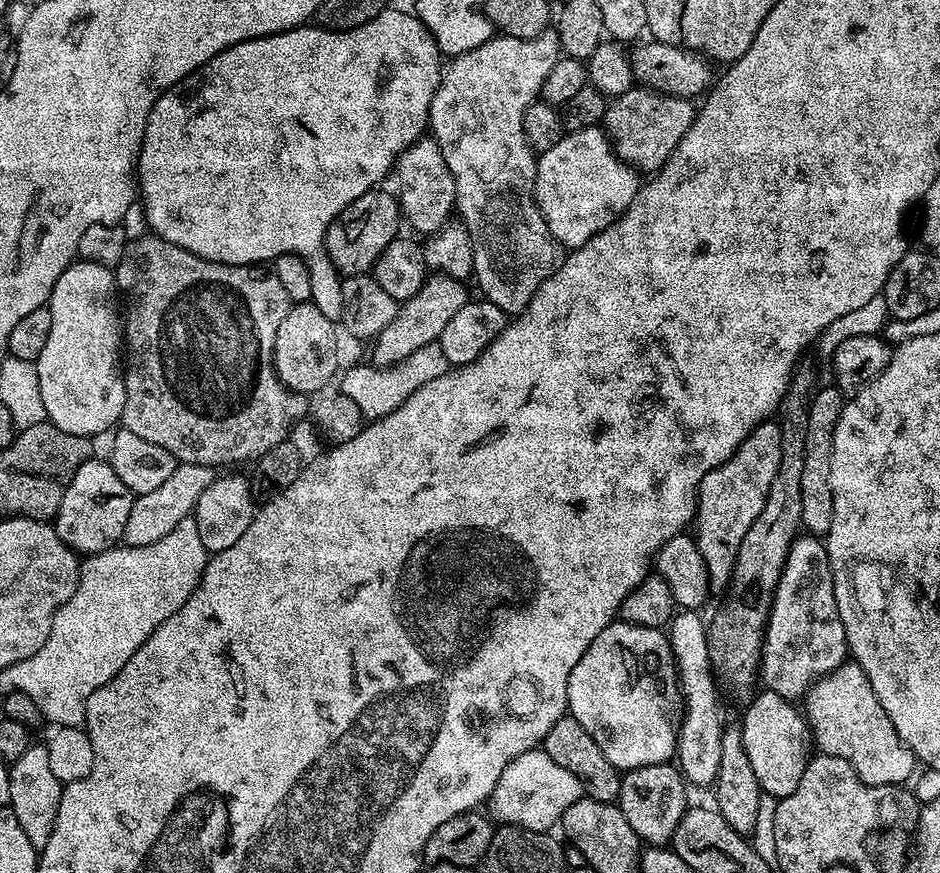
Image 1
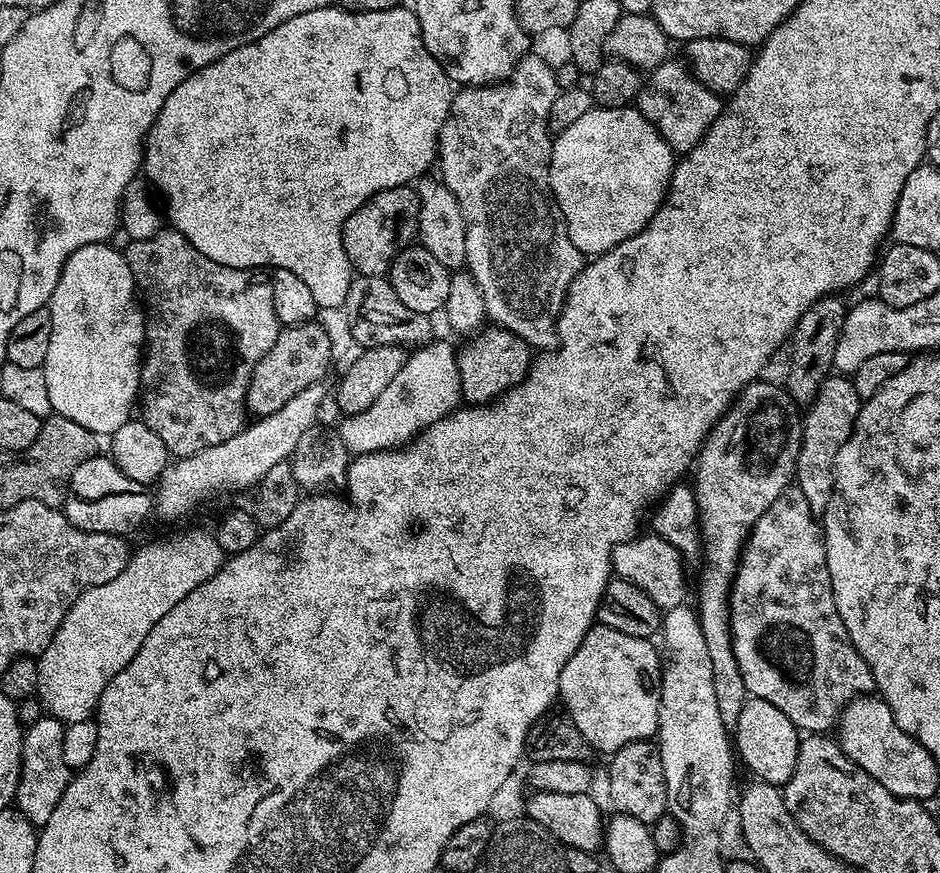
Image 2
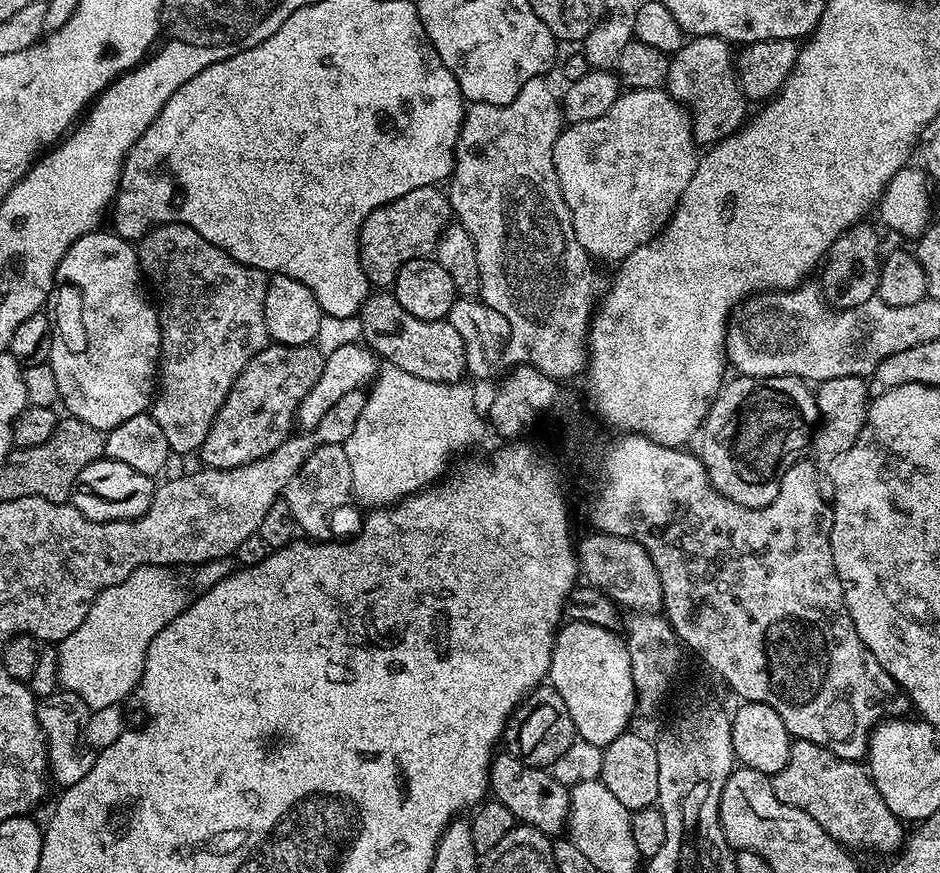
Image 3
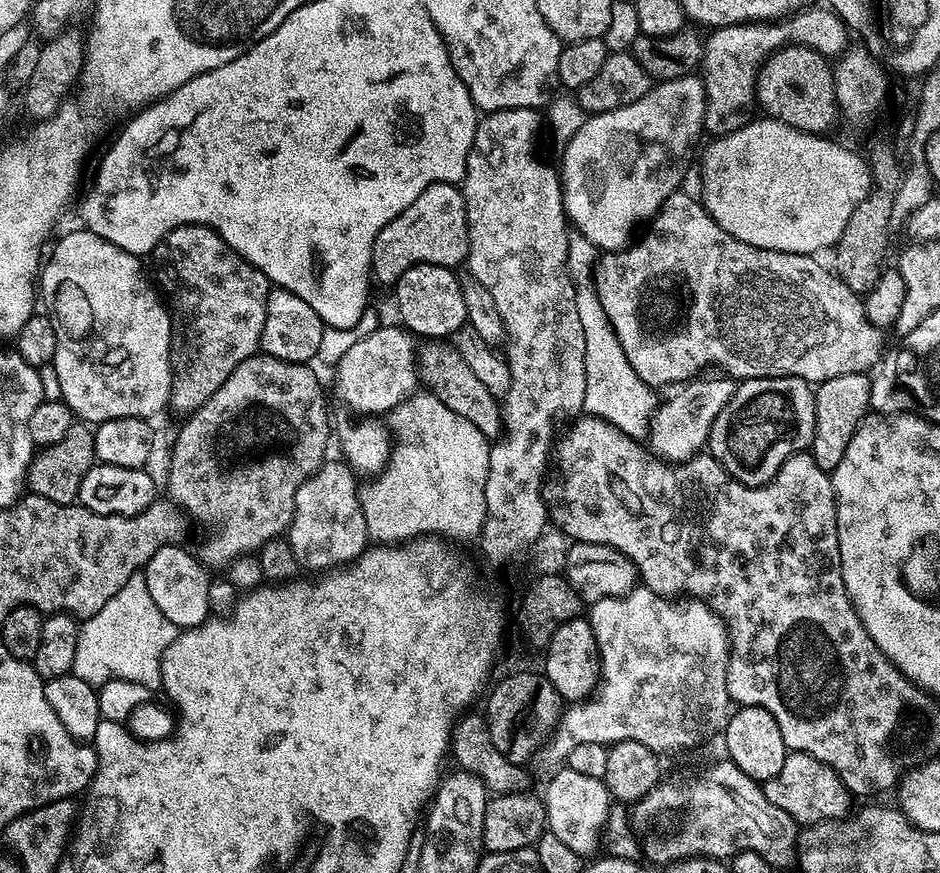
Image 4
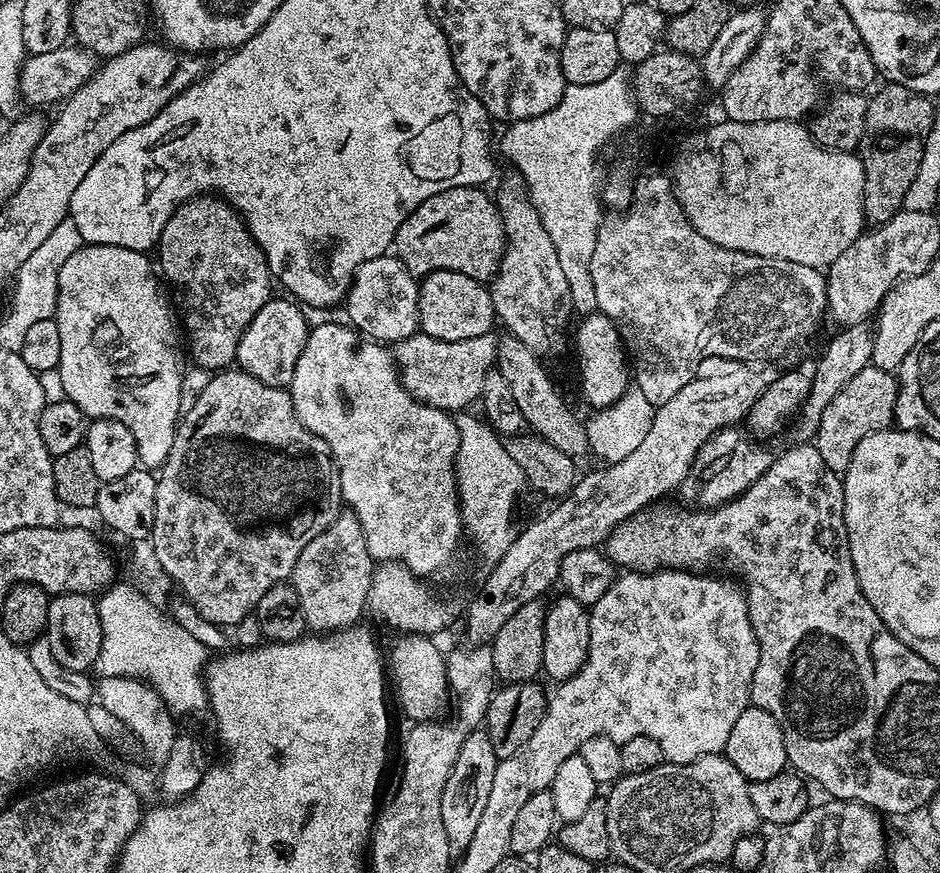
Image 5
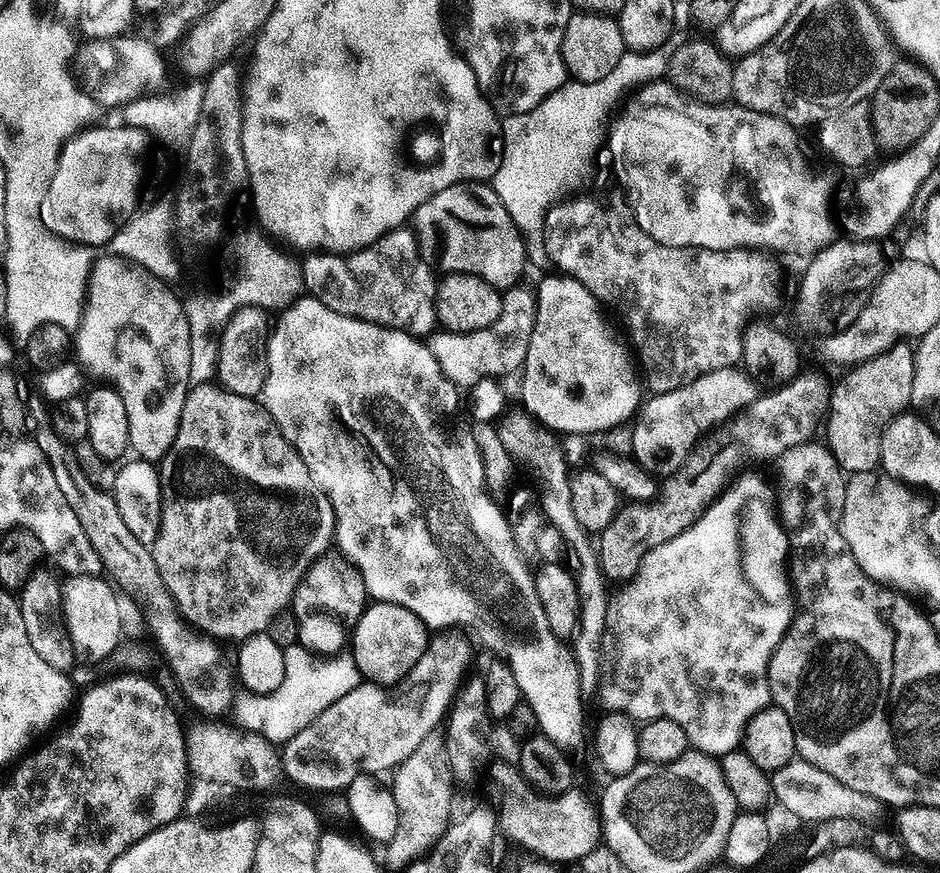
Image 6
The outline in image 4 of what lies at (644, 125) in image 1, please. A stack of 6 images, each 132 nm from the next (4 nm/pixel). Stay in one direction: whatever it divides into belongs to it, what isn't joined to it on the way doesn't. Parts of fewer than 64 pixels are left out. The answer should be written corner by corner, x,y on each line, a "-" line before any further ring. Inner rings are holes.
827,6
802,8
779,20
731,24
709,31
703,41
702,61
702,79
706,90
704,132
712,132
713,137
724,136
748,123
757,107
756,75
769,56
779,48
785,48
788,44
801,44
822,53
825,58
836,58
849,47
848,36
848,25

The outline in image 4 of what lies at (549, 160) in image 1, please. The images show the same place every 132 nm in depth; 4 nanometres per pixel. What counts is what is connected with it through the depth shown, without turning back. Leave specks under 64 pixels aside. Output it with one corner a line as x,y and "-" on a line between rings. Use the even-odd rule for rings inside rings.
691,74
684,77
674,78
673,80
661,80
653,83
652,88
638,102
630,102
630,106
622,106
618,110
609,112
597,112
589,115
585,119
584,125
574,133
563,147
564,166
559,167
559,173
562,179
564,190
564,211
568,213
568,218
573,229
579,232
579,235
590,238
590,242
601,253
620,252
633,243
637,235
636,227
647,225
659,213
661,206
674,194
683,184
684,171
688,168
688,163
692,160
692,151
696,148
700,136
704,132
704,115
706,114
706,90
704,89
703,79
699,75

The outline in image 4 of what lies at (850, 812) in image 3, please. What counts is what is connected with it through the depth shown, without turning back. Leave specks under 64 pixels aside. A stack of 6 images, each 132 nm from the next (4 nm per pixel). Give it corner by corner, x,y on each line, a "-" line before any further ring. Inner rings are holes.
789,751
782,762
782,770
778,770
774,778
763,781
762,787
770,803
778,806
778,810
790,814
790,818
800,826
817,824
823,820
837,820
850,811
847,786
839,780
832,768
805,752

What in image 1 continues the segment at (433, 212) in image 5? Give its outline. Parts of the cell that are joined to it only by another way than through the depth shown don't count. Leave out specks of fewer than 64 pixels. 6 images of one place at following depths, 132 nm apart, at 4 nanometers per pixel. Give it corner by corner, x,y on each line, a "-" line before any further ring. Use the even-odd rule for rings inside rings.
373,190
362,194
362,198
354,198
338,218
334,218
332,225
328,227
328,233
324,239
324,249
328,251
328,257
332,265
336,267
341,277
363,276
371,273
376,264
378,254
390,246
390,242
401,235
402,215
399,199
384,190

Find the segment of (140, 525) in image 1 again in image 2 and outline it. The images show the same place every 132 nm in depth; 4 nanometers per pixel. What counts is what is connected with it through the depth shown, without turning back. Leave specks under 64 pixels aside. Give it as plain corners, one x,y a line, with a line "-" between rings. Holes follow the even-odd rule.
323,383
312,384
306,390
294,394
282,410
274,410
274,414
261,416
249,423
234,438
222,442
218,446
210,446
206,450
198,450
198,454
181,456
173,459
159,479
154,492
154,512
164,520
176,520
184,516
207,492
215,488
248,488
257,485
268,470
278,462
288,460
294,446
298,446
298,438
306,434
317,423
316,407
324,400

